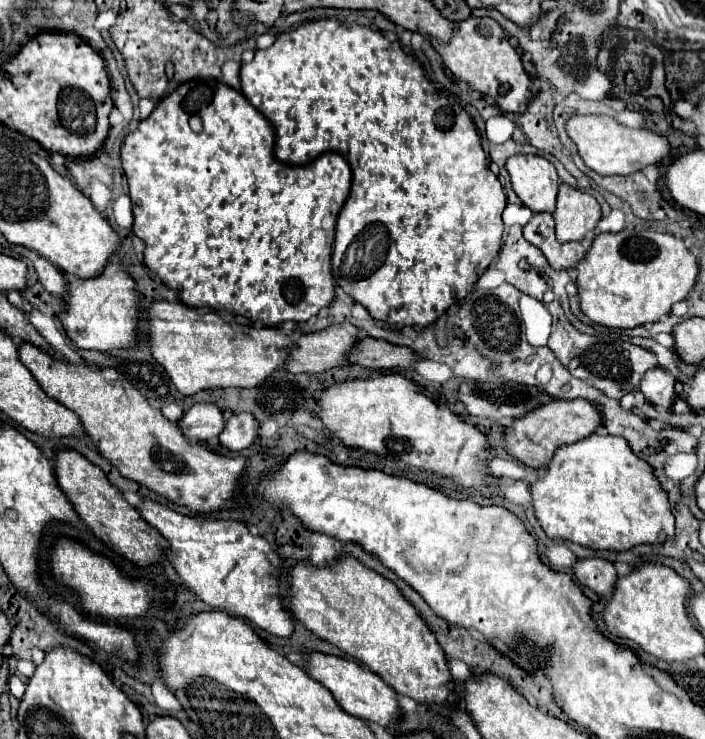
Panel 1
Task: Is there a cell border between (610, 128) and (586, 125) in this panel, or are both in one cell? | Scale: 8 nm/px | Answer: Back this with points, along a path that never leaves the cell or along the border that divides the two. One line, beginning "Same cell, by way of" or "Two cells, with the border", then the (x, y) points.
Same cell, by way of (584, 131)

